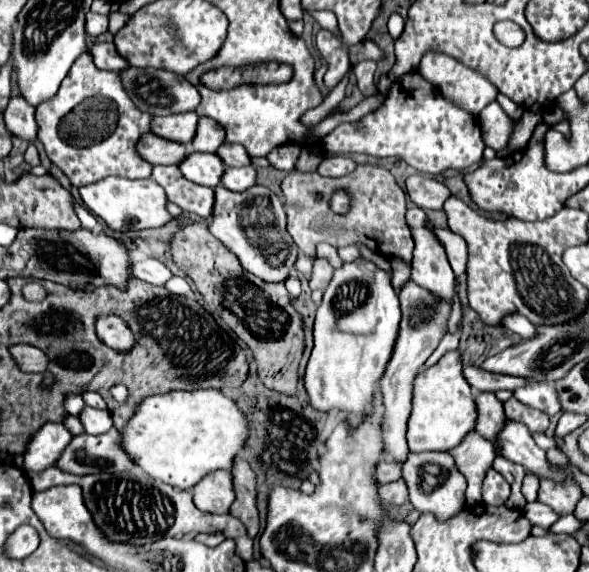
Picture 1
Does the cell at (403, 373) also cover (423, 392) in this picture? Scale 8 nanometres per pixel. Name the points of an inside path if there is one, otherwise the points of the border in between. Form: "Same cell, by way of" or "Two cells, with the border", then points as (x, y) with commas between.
Two cells, with the border (411, 452), (406, 441), (406, 433), (408, 417), (411, 413), (413, 382), (424, 366)

